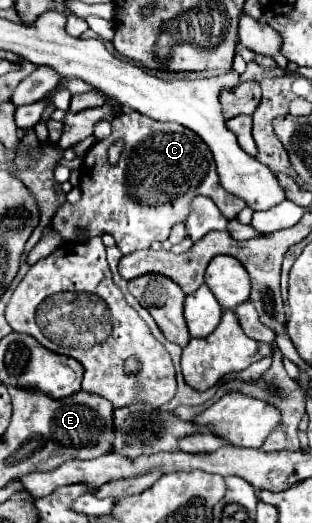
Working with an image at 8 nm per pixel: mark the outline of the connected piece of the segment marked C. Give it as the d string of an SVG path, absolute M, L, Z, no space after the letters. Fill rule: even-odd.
M126 111L118 117L112 119L112 133L110 137L96 141L86 157L82 159L82 167L80 167L80 191L82 191L82 199L74 205L64 203L58 213L52 219L52 229L60 233L60 237L64 241L76 241L78 233L86 233L88 237L94 235L112 235L116 239L118 249L122 251L122 255L130 255L134 251L140 249L150 249L150 245L154 241L166 241L166 239L154 239L154 237L162 237L162 235L170 235L172 227L174 227L174 217L176 217L176 209L172 205L172 197L168 195L168 187L176 187L180 185L180 181L176 179L162 179L158 173L182 173L182 223L186 221L188 213L190 213L190 201L194 199L194 195L206 195L210 199L214 199L214 203L218 205L218 209L222 211L222 215L230 221L236 219L236 215L244 209L242 199L238 197L230 197L218 179L216 173L216 163L212 157L212 151L208 149L208 145L190 129L186 129L184 125L178 123L162 123L162 121L154 121L138 111ZM118 137L122 137L126 141L126 149L122 153L122 159L116 167L112 167L106 157L108 157L108 147L112 145L112 141L116 141Z

